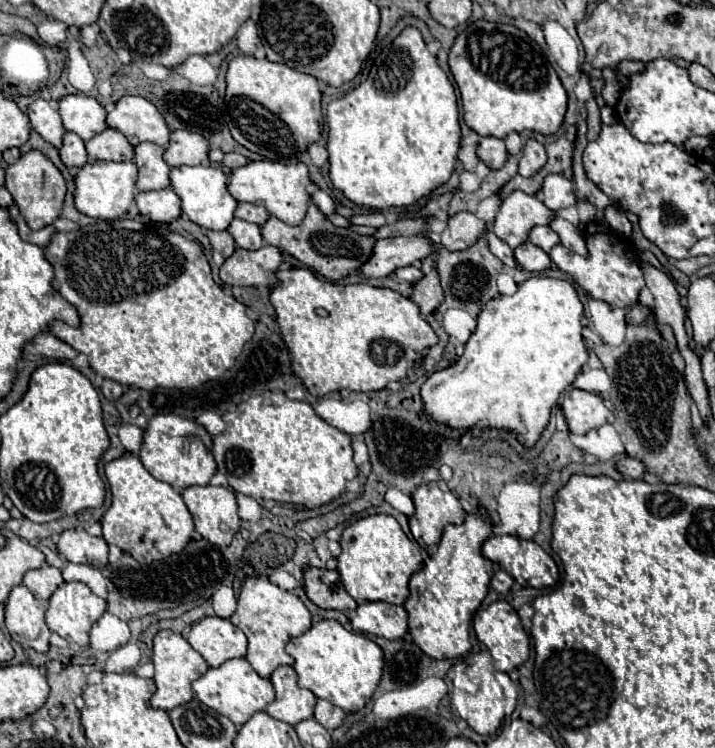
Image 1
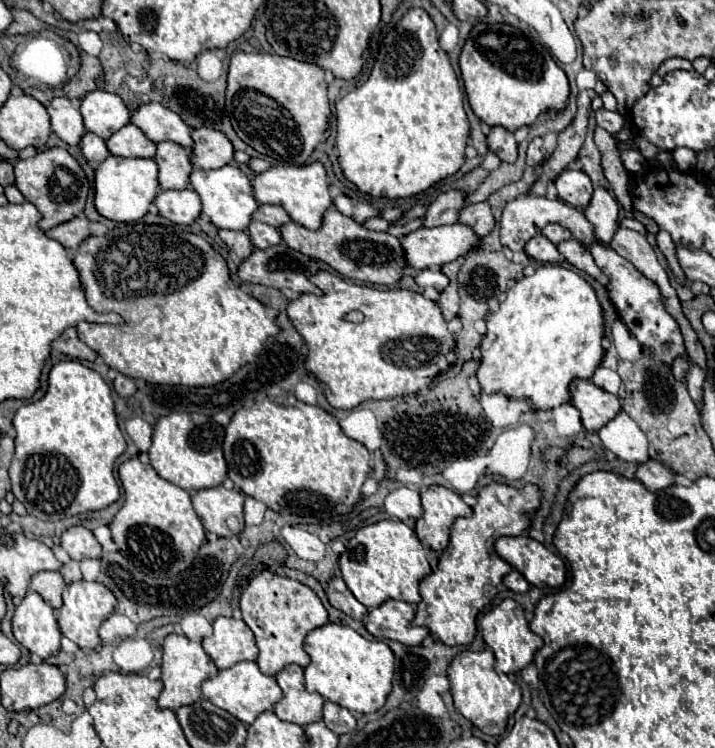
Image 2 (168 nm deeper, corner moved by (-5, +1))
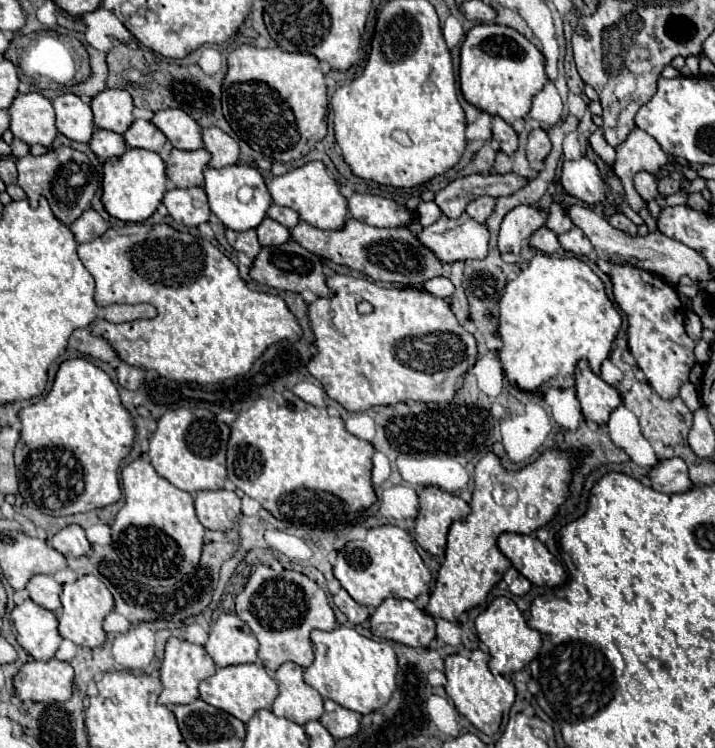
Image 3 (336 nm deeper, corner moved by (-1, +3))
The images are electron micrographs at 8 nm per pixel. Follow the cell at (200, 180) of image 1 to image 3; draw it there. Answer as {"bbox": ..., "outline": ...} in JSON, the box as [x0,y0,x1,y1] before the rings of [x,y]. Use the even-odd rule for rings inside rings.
{"bbox":[203,164,271,230],"outline":[[[233,164],[233,166],[225,166],[221,170],[215,170],[215,168],[207,168],[203,172],[205,176],[205,182],[203,182],[203,190],[207,194],[207,200],[209,200],[209,208],[211,212],[231,230],[251,230],[251,228],[257,228],[261,224],[261,220],[265,218],[265,212],[271,204],[271,196],[267,192],[267,186],[265,186],[265,180],[261,176],[261,172],[253,166],[247,166],[247,164]],[[241,186],[251,186],[253,188],[253,200],[243,204],[237,200],[237,190]]]}

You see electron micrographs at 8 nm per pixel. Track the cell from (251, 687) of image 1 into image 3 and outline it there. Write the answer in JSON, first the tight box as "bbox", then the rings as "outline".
{"bbox":[199,662,277,722],"outline":[[[259,662],[235,664],[235,666],[217,668],[213,676],[205,678],[199,684],[199,694],[201,700],[205,700],[207,704],[225,710],[227,714],[239,718],[241,722],[247,722],[257,710],[271,708],[273,700],[277,698],[277,682],[265,672],[265,668]]]}

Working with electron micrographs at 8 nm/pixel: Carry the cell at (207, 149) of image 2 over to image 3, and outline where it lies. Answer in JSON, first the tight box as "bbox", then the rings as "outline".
{"bbox":[201,128,239,168],"outline":[[[205,128],[201,136],[203,136],[203,148],[211,154],[209,168],[223,168],[237,162],[239,146],[229,134],[225,134],[219,128]]]}

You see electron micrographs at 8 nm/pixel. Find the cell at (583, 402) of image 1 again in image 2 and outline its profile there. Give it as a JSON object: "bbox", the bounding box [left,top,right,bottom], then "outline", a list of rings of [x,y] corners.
{"bbox":[571,380,621,432],"outline":[[[591,380],[571,382],[571,402],[581,412],[583,426],[589,432],[603,428],[621,410],[621,400],[595,386]]]}

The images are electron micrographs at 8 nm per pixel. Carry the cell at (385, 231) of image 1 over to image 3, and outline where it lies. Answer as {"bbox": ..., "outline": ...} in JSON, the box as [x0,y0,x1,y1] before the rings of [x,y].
{"bbox":[435,174,525,218],"outline":[[[471,174],[449,182],[435,194],[435,204],[441,208],[441,214],[447,218],[459,218],[465,212],[465,206],[487,194],[487,196],[509,196],[525,184],[523,178],[515,174]]]}

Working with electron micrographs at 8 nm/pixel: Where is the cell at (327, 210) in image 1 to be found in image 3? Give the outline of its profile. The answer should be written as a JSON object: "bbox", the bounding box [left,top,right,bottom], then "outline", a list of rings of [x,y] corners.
{"bbox":[347,194,413,228],"outline":[[[353,194],[347,202],[349,216],[369,226],[397,228],[413,222],[413,212],[393,202],[391,198],[381,198],[373,194]]]}

